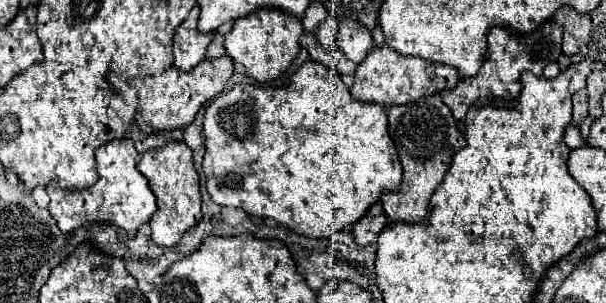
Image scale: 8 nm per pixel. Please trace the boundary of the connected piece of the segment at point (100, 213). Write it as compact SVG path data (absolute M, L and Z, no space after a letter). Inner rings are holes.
M130 134L124 138L116 138L106 142L96 150L96 164L98 164L98 180L94 186L84 190L64 190L58 186L56 180L50 180L46 192L50 196L48 210L56 218L60 230L74 230L82 224L92 220L112 220L118 228L124 228L130 234L136 234L138 226L148 222L156 212L156 196L152 194L146 176L140 174L138 166L138 152L134 148L134 140Z

